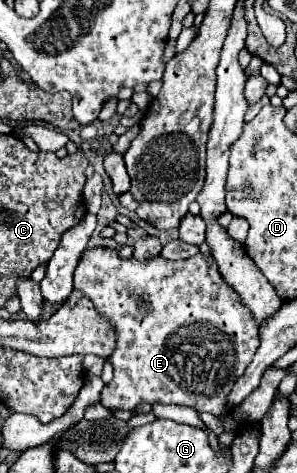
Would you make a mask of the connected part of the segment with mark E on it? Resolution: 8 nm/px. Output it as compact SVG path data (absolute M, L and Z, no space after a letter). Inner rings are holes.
M93 247L85 249L75 269L73 285L87 295L95 309L109 319L117 335L117 347L109 361L115 367L115 377L101 391L101 405L107 409L135 409L141 403L177 403L189 405L197 411L213 413L225 419L225 429L237 429L229 411L225 409L225 397L233 387L233 379L239 379L251 363L259 333L251 311L239 303L239 295L223 283L215 259L211 255L197 253L191 259L167 261L161 255L149 261L137 261L135 257L121 259L117 249Z

